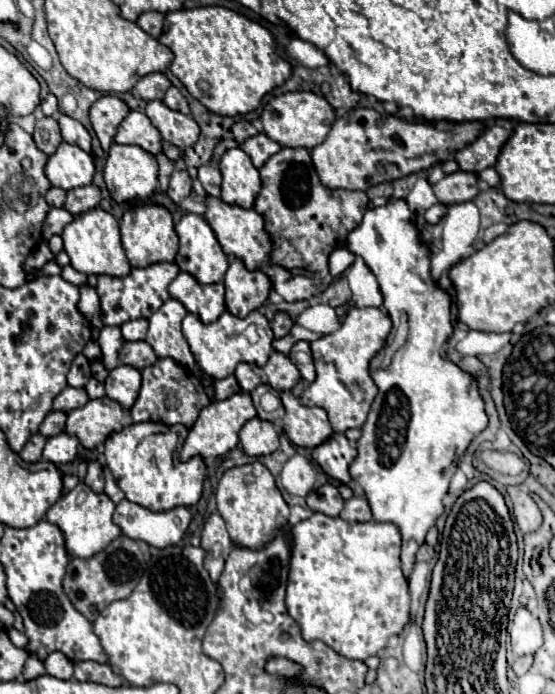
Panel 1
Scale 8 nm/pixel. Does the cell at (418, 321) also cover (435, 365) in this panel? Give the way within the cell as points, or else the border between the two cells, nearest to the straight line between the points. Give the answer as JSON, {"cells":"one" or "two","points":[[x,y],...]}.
{"cells":"one","points":[[429,363]]}

